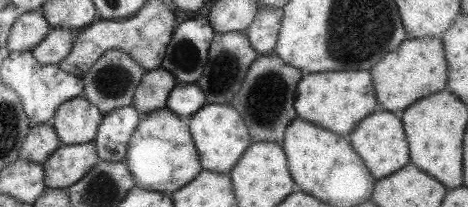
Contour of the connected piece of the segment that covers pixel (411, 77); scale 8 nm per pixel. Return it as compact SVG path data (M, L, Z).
M425 36L421 38L405 38L399 48L387 54L381 62L371 67L371 80L375 98L383 111L393 113L395 117L403 116L403 111L417 99L445 90L447 80L447 64L440 37Z

